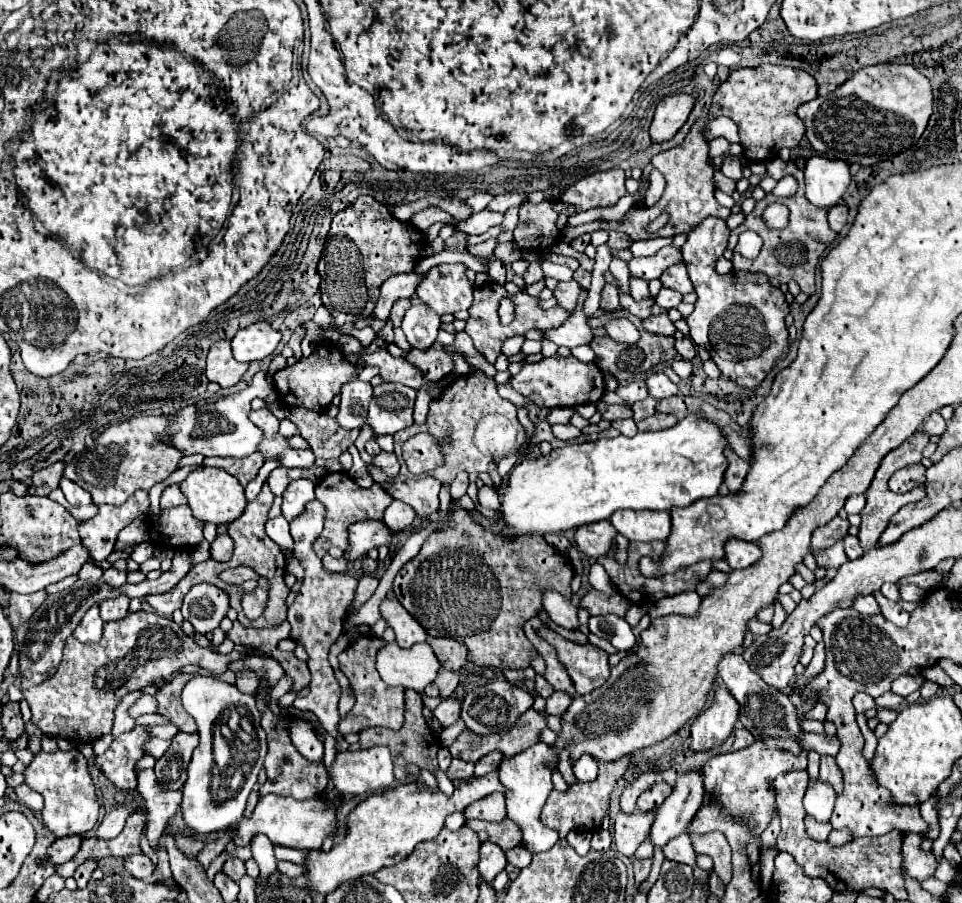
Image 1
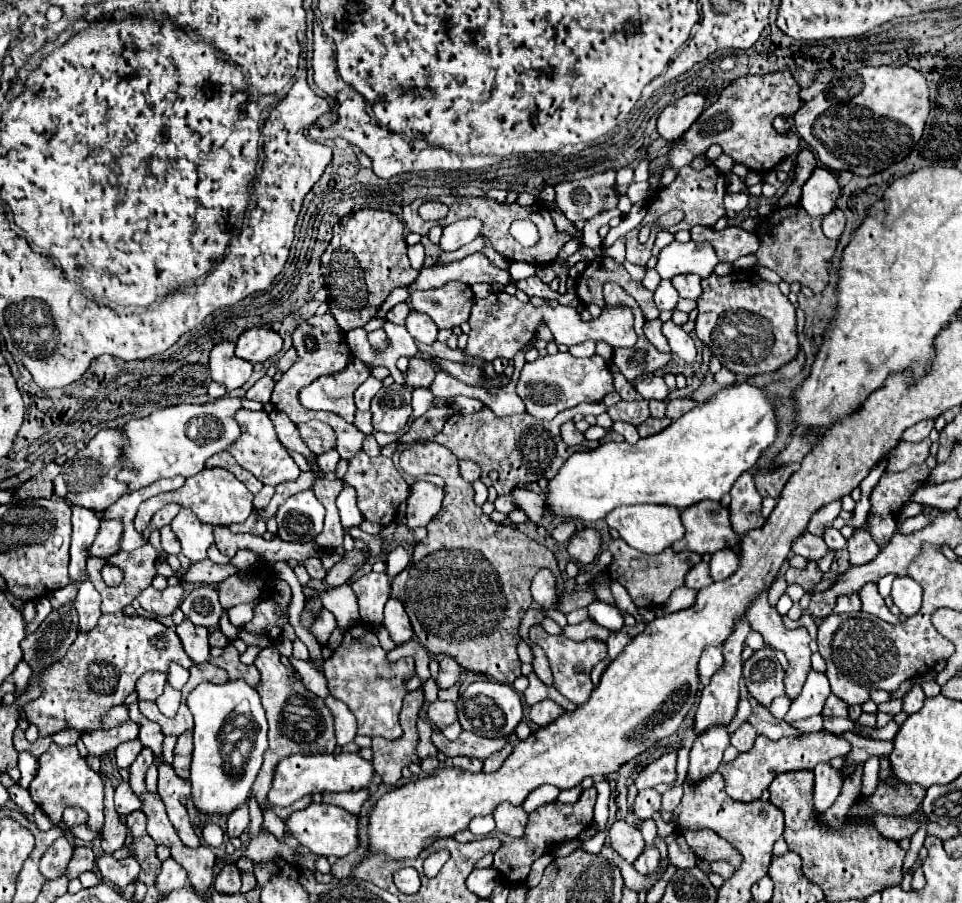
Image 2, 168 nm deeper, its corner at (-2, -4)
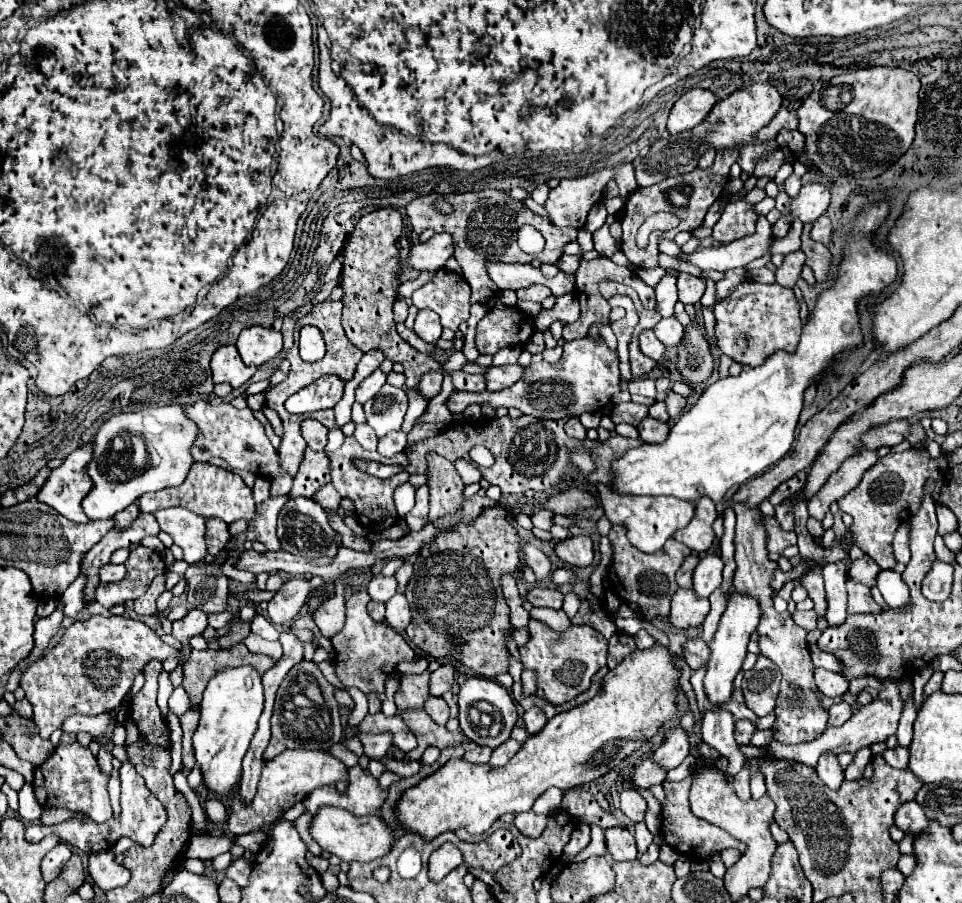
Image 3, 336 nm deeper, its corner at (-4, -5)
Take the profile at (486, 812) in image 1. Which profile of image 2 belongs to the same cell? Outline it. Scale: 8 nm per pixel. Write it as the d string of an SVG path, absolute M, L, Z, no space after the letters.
M501 803L495 809L493 817L495 817L499 831L503 831L505 835L511 835L511 837L523 837L523 831L527 825L527 813L523 811L523 807L515 807L511 803Z

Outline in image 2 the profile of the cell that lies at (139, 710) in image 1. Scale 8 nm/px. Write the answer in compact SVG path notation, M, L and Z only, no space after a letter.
M117 705L117 707L111 707L101 717L101 729L113 729L125 721L127 721L127 705Z

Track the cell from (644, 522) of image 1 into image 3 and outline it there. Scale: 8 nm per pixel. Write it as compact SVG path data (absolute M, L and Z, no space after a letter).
M597 482L597 487L605 516L611 524L621 524L627 530L629 542L645 552L653 554L663 548L663 544L681 528L689 524L693 518L693 504L685 504L685 500L673 500L671 496L613 496L605 484Z

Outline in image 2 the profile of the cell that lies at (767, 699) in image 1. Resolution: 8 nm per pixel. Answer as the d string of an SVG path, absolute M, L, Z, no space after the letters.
M705 647L703 655L699 659L699 681L701 685L707 685L709 677L723 665L723 655L719 647Z

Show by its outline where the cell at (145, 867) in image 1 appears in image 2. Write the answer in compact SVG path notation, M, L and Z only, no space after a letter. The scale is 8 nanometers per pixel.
M103 853L97 859L97 871L103 879L111 881L115 887L125 887L137 879L139 873L139 863L135 857L125 857L125 859L115 859L113 855Z

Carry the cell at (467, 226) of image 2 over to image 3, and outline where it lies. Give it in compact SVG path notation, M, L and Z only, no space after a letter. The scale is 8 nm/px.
M449 232L435 234L429 242L413 244L409 266L415 270L439 270L445 266L445 262L453 256L455 242Z

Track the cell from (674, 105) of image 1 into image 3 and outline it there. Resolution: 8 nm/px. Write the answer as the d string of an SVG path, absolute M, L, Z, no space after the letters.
M689 90L685 92L673 106L671 114L669 114L669 122L667 122L667 130L671 134L679 134L683 130L691 130L695 128L701 120L705 120L705 116L711 112L711 108L715 106L715 96L709 90Z

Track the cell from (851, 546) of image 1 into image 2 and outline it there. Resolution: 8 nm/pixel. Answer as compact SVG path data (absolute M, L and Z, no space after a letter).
M829 527L829 529L823 533L823 541L827 543L829 549L835 549L835 551L847 547L847 541L843 539L843 535L841 535L837 529L833 529L833 527Z

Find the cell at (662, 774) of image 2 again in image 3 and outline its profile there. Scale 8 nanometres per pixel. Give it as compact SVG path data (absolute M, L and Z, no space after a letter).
M679 726L679 728L673 728L671 734L667 736L667 740L653 752L653 760L665 772L669 772L669 770L677 768L687 754L689 754L689 738L687 738L685 730Z

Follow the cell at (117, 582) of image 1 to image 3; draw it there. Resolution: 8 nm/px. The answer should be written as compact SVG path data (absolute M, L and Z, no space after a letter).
M105 564L105 566L101 566L99 578L101 578L101 582L111 584L111 582L119 582L119 580L123 580L123 578L125 578L125 574L127 574L127 570L125 570L125 566L123 566L123 564L121 564L121 566Z

